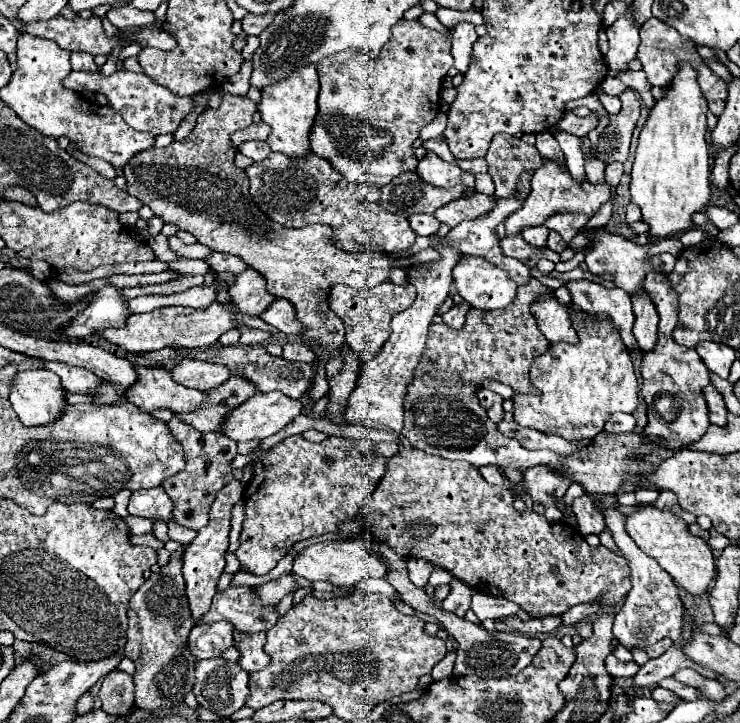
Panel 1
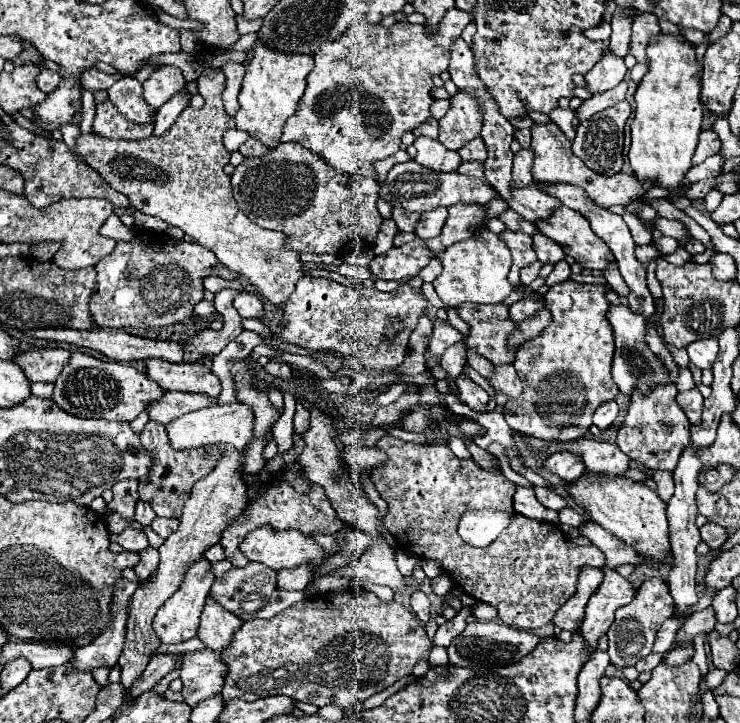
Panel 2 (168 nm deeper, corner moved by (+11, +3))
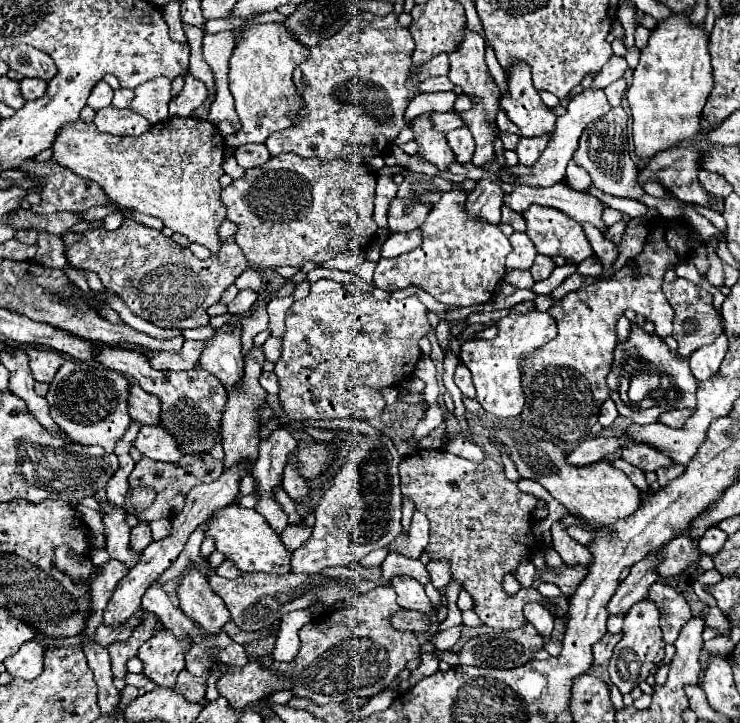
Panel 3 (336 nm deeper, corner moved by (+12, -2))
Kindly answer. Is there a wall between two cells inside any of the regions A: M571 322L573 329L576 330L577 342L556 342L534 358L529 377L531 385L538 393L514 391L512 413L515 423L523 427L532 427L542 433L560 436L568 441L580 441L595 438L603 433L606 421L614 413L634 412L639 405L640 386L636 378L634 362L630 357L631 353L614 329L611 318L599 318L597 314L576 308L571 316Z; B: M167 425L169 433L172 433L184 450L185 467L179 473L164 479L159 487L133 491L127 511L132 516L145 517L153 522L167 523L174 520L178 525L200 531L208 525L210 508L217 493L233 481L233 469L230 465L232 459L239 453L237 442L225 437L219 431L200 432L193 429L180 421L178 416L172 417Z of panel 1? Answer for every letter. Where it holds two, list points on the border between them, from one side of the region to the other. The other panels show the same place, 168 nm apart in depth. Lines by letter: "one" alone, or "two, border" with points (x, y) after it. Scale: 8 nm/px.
A: one
B: two, border (161, 485), (172, 503), (173, 519)

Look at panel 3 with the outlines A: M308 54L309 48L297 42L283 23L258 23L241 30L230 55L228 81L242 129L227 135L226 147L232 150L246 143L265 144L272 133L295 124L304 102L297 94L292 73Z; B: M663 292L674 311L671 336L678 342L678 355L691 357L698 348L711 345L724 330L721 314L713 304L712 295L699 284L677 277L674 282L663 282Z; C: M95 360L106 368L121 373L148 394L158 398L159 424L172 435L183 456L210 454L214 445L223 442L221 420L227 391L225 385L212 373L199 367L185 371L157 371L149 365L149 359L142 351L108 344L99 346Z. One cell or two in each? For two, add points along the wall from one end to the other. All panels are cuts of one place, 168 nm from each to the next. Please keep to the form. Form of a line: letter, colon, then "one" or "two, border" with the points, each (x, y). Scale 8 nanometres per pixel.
A: one
B: one
C: one

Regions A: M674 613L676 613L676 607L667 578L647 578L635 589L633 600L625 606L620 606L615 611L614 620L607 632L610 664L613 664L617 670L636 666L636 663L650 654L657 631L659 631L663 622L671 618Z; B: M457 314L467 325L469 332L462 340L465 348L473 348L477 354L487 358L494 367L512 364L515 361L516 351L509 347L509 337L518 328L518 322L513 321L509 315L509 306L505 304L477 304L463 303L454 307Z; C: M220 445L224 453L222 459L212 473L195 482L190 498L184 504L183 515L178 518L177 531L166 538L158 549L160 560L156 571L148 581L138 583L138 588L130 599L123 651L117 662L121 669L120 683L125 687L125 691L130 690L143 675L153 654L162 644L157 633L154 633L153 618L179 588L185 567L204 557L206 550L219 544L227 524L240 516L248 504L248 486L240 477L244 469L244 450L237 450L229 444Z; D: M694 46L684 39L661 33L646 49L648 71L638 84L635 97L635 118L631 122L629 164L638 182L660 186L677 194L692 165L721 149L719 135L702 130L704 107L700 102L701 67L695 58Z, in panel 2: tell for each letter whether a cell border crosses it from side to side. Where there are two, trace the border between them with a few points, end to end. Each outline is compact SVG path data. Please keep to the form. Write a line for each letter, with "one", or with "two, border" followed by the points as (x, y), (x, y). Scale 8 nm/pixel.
A: one
B: one
C: one
D: two, border (702, 131), (697, 137), (697, 143), (691, 159), (692, 164)

